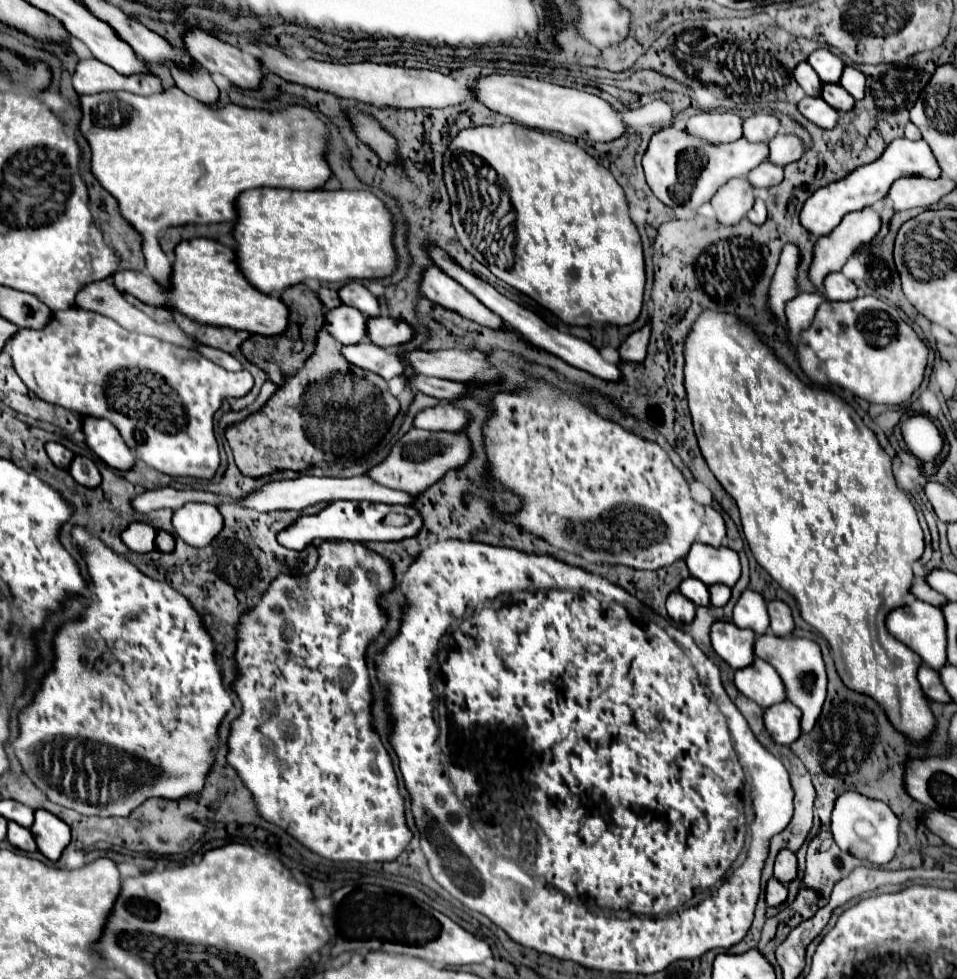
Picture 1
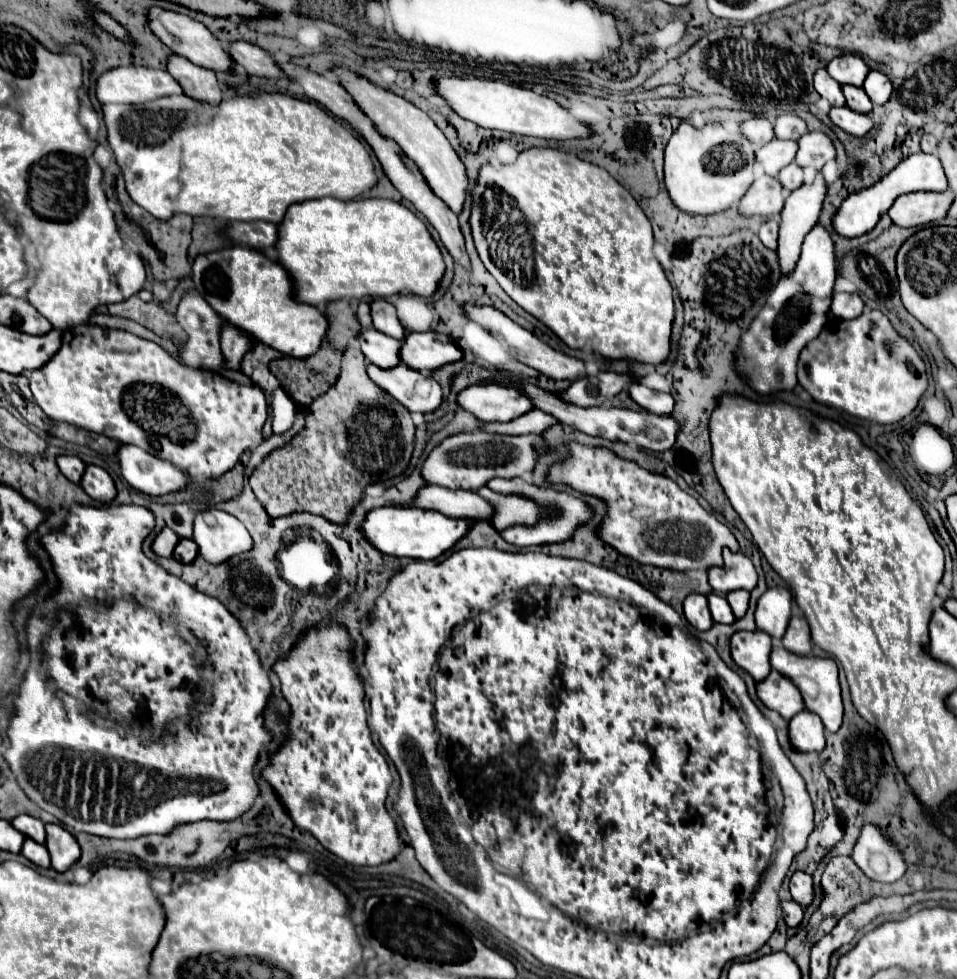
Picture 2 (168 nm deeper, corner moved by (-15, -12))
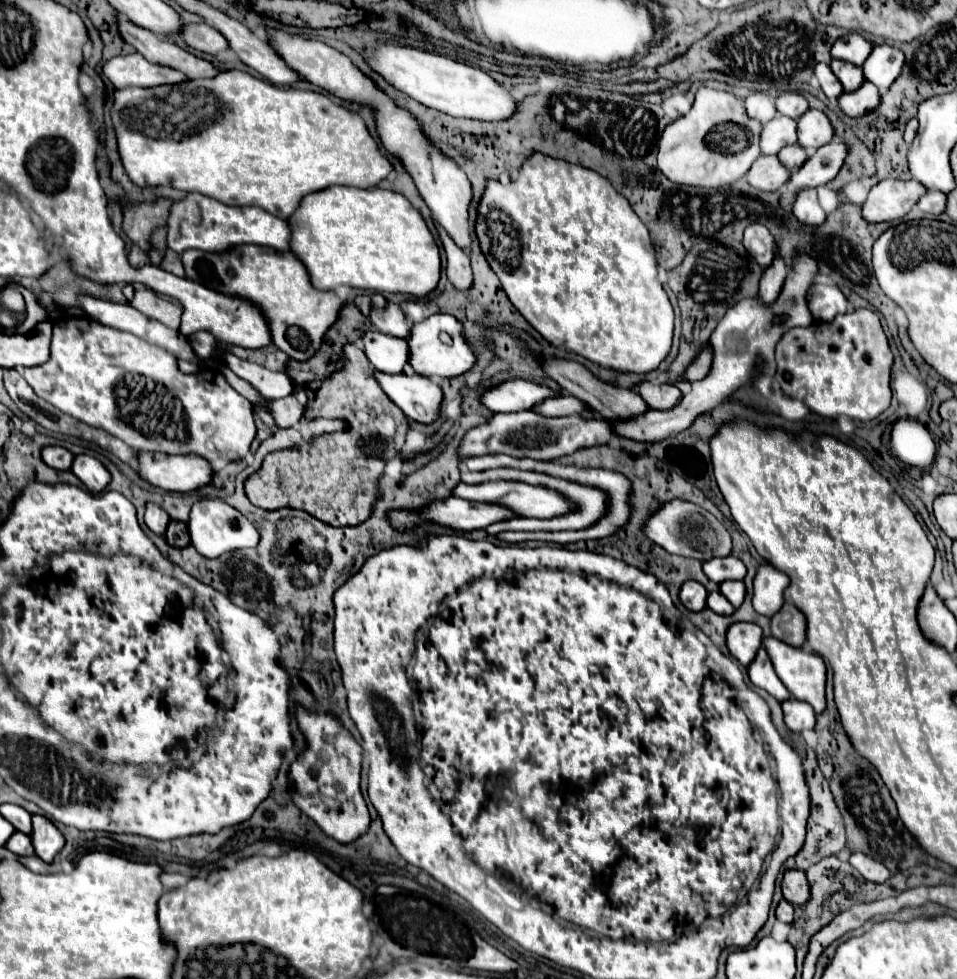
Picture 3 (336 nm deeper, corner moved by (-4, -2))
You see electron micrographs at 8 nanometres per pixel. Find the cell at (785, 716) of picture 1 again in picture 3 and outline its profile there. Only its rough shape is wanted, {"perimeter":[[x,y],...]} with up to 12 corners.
{"perimeter":[[790,698],[782,702],[792,732],[814,728],[812,706]]}

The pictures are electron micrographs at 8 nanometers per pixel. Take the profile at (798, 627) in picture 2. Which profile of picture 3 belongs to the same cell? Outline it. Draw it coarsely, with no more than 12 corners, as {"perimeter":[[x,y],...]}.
{"perimeter":[[794,604],[772,616],[772,636],[800,648],[806,618]]}

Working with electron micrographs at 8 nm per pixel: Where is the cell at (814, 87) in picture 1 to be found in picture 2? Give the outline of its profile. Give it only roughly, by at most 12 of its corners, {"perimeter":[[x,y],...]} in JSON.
{"perimeter":[[823,68],[815,72],[815,90],[831,106],[845,106],[841,84]]}

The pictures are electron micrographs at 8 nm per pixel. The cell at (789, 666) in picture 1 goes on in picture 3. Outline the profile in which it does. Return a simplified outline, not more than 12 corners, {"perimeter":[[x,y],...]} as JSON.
{"perimeter":[[764,640],[788,692],[816,714],[826,708],[826,664],[818,654]]}

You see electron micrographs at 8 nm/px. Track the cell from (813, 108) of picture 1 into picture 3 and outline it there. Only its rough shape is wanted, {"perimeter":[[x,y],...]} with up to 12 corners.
{"perimeter":[[872,82],[844,92],[838,106],[848,116],[864,116],[880,104]]}

